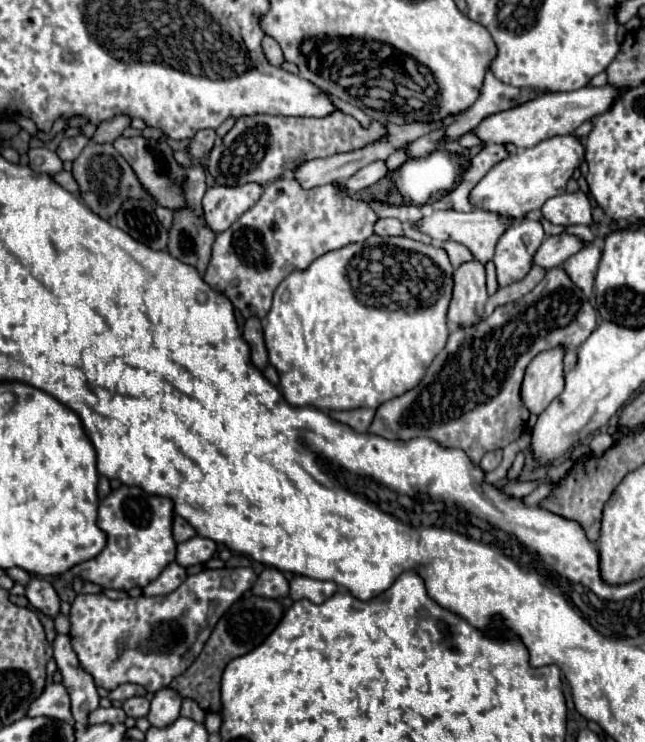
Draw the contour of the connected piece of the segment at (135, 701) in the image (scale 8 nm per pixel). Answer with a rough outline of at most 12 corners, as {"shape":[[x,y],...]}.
{"shape":[[140,696],[124,700],[122,708],[132,718],[150,712],[150,700]]}

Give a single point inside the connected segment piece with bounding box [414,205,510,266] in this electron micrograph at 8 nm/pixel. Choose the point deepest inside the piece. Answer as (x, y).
(478, 230)

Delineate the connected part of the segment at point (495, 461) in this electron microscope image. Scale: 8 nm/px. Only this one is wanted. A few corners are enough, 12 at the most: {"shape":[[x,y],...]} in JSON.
{"shape":[[502,450],[484,454],[480,466],[494,470],[502,460]]}

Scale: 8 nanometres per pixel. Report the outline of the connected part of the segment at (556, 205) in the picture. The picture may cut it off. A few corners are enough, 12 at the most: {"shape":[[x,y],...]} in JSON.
{"shape":[[564,192],[546,200],[552,224],[592,224],[588,196]]}

